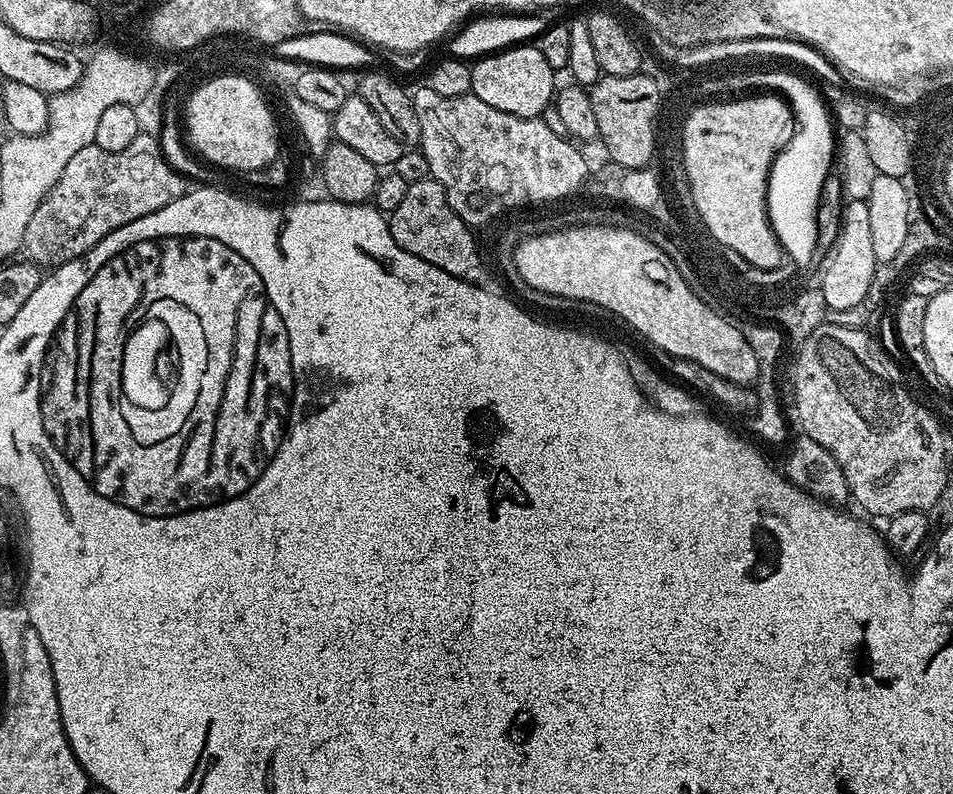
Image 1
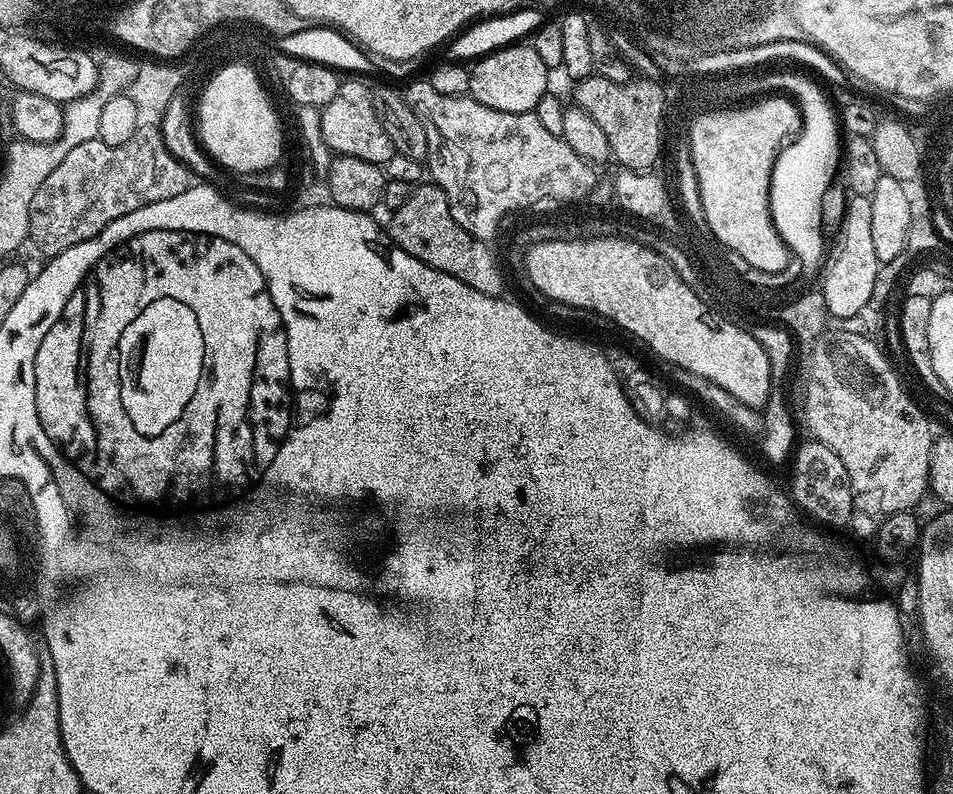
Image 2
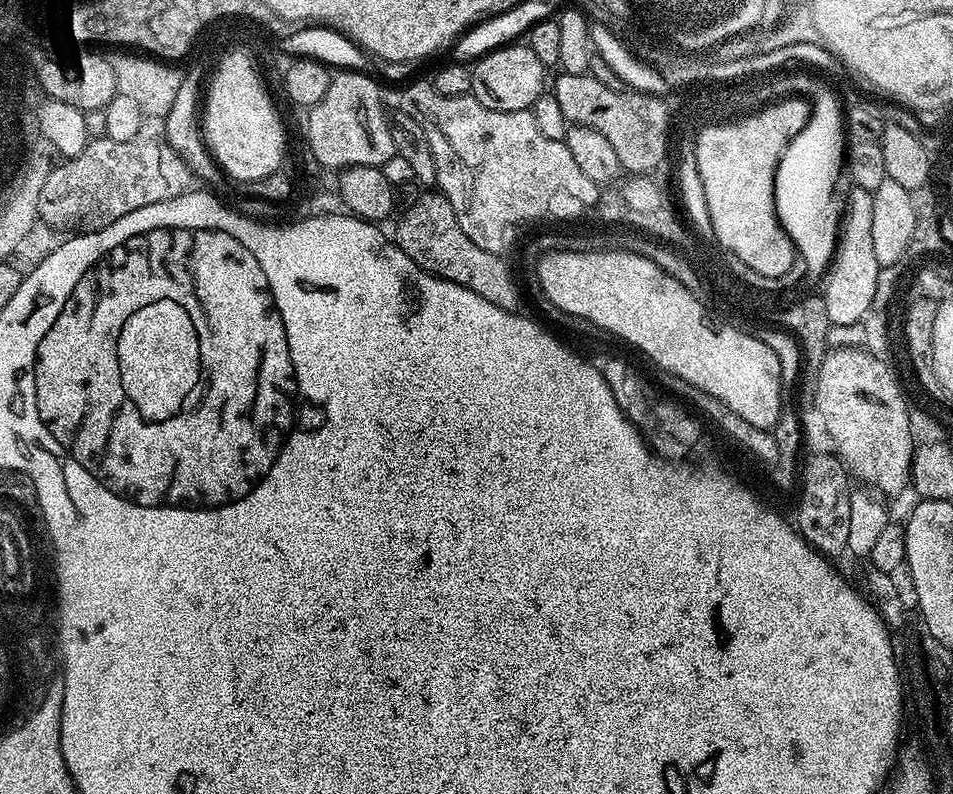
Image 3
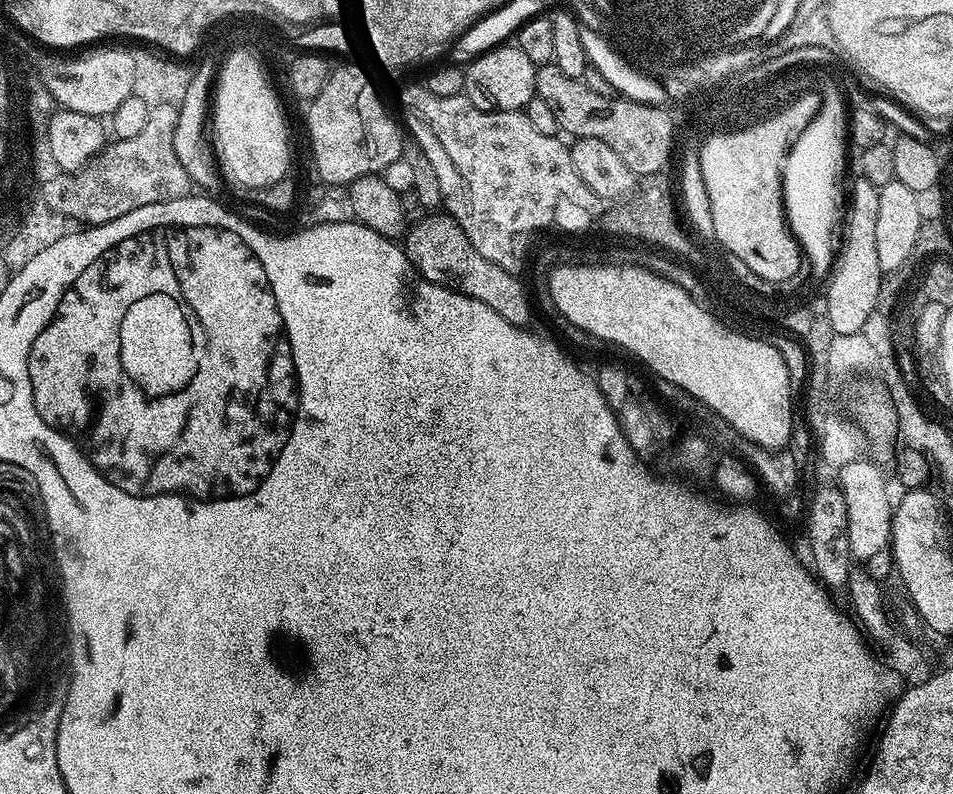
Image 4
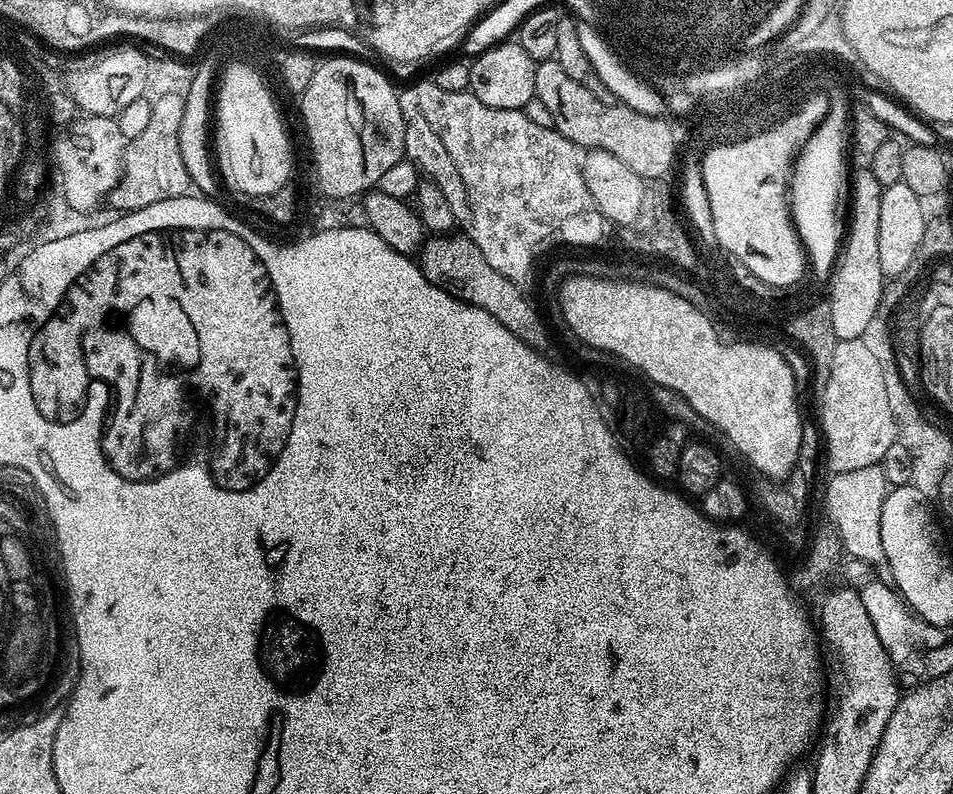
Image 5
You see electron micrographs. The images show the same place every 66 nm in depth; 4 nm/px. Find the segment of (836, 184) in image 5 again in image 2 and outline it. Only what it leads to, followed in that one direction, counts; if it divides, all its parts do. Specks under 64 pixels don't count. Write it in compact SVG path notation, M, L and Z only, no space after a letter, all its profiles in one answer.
M812 84L799 85L802 94L803 106L806 109L804 125L796 139L779 152L776 163L772 166L772 189L768 192L768 205L772 207L772 221L776 232L784 240L784 245L789 253L800 263L800 268L806 275L812 276L821 271L826 255L826 236L824 240L824 195L832 184L832 179L837 179L838 169L842 164L842 136L838 131L838 116L828 105L824 92Z

